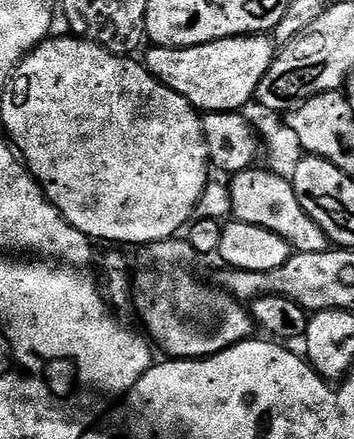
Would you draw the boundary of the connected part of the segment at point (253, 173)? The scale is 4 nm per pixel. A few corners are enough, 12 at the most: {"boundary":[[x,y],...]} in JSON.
{"boundary":[[247,166],[229,185],[232,211],[272,224],[303,252],[330,249],[291,180]]}

